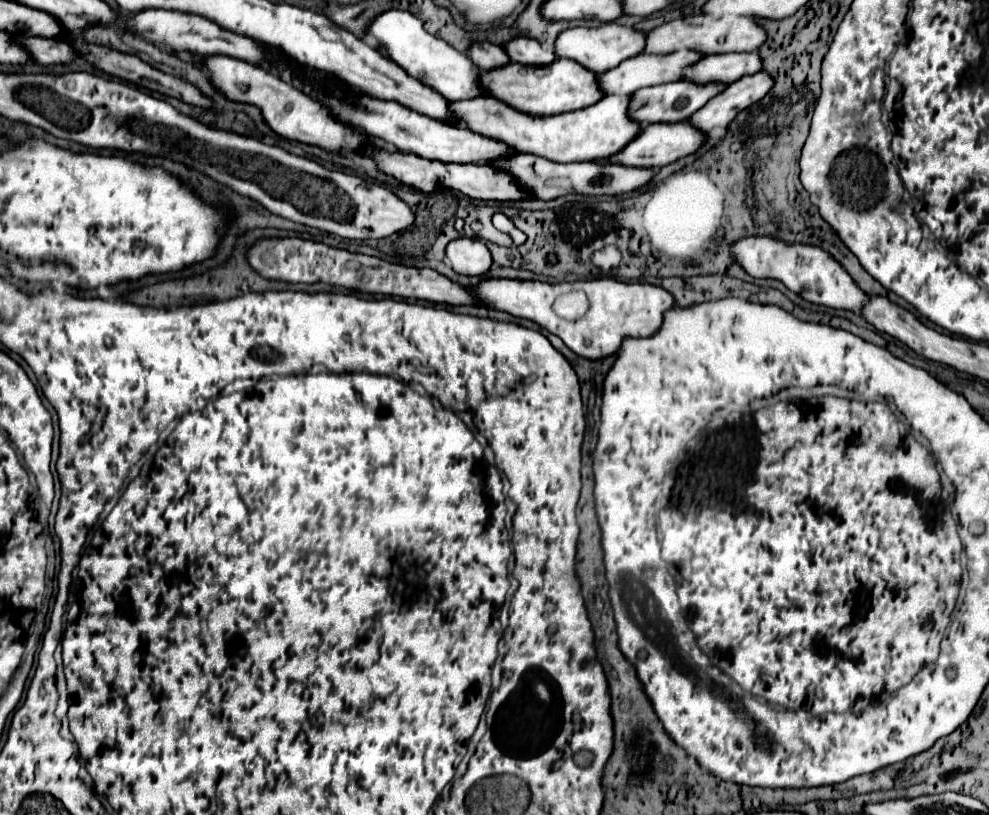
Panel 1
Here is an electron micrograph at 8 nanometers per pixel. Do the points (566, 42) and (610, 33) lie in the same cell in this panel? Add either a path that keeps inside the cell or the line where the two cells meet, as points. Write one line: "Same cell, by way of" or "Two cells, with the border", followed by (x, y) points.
Same cell, by way of (588, 42)

